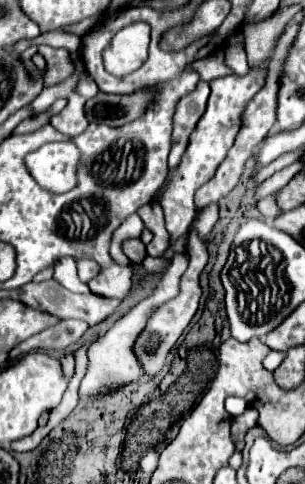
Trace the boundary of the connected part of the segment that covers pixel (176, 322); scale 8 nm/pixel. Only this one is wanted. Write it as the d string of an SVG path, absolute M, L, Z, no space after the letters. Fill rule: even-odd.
M194 226L190 228L186 254L188 254L188 268L186 268L186 272L184 272L182 278L180 278L180 292L178 292L178 296L172 298L172 300L168 300L168 302L164 302L162 306L158 306L158 308L150 314L146 328L140 332L140 336L138 336L136 344L134 344L134 354L136 354L136 358L138 358L140 366L142 366L142 372L144 372L146 376L150 376L150 378L156 376L156 374L162 370L164 360L166 360L170 348L176 344L176 340L178 340L180 334L186 330L186 326L190 324L192 316L194 316L196 310L198 310L198 300L200 300L200 294L202 294L200 284L198 284L198 276L200 276L200 272L204 270L204 266L206 266L206 262L208 262L208 252L206 252L204 240L198 236L198 232L196 232Z

